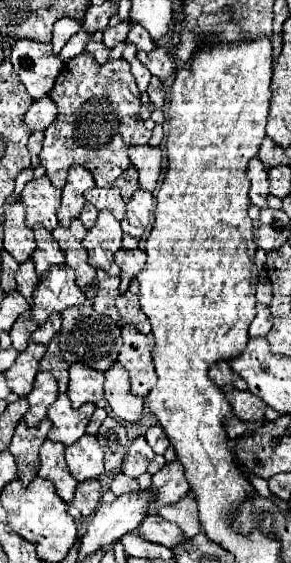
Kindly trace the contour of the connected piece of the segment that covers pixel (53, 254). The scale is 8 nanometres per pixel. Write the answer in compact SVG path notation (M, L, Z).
M33 226L35 232L35 242L37 248L33 252L33 264L35 264L35 272L39 276L43 276L51 266L63 264L65 262L65 254L59 250L57 240L51 236L49 230L45 230L43 226Z

